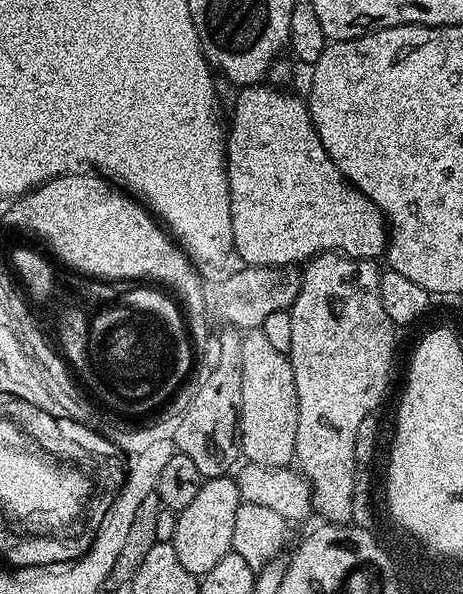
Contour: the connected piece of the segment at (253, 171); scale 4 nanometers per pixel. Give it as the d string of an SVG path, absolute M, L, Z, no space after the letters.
M267 84L244 86L225 134L227 179L235 253L248 266L295 266L317 254L334 252L349 258L375 260L386 251L389 227L369 199L340 172L325 152L311 123L311 111L301 97Z

